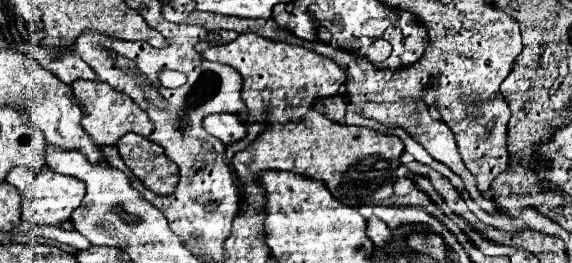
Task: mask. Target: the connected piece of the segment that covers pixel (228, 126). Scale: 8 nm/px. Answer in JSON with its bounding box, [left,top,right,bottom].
[204,114,246,144]

